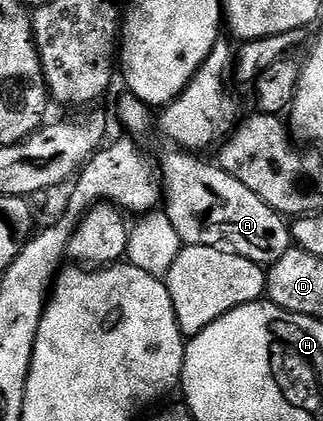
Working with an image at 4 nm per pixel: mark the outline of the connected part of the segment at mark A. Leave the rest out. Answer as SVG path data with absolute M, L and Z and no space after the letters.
M171 151L175 152L163 156L163 168L161 164L161 192L165 197L165 214L184 245L225 248L264 266L275 264L281 254L292 248L288 221L261 202L245 182L237 182L218 163L198 160L194 151Z

